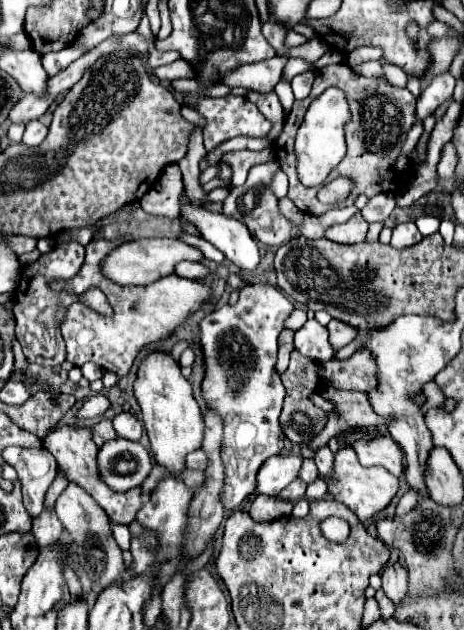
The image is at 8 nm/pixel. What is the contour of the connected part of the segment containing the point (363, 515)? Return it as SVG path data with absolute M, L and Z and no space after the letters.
M345 446L345 448L341 448L335 454L335 466L333 466L333 470L335 470L333 478L327 478L331 496L337 502L345 504L349 510L353 510L355 516L361 522L367 522L373 516L377 516L381 510L385 510L391 504L391 500L397 494L397 490L399 490L399 480L393 474L389 474L387 470L361 466L359 460L357 460L355 450L351 446Z

